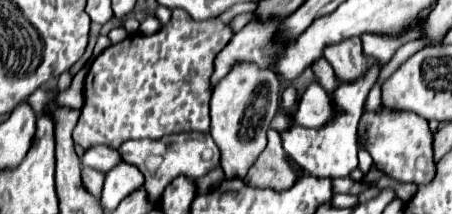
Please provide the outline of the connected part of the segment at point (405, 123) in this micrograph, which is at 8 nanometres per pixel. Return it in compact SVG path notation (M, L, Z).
M382 107L380 113L364 113L360 121L360 135L364 135L366 147L378 165L386 171L388 177L398 181L412 181L416 185L426 185L434 179L434 133L428 127L428 121L414 113L392 113Z

